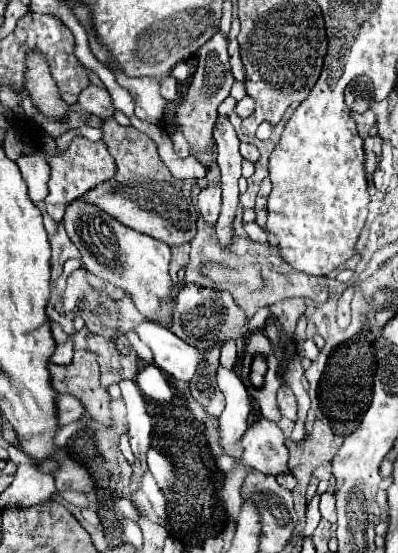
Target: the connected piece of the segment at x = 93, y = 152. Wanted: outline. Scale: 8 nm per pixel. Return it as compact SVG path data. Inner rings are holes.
M25 132L33 142L37 142L37 146L51 156L49 158L49 166L51 166L51 178L49 178L49 196L45 198L45 204L47 204L47 212L53 220L61 222L63 220L63 214L65 214L65 208L75 200L75 198L81 198L87 190L95 188L97 184L109 180L109 176L113 176L115 172L115 160L111 158L109 150L105 148L103 142L89 142L87 138L73 138L73 142L69 144L67 152L65 154L55 154L55 140L45 134L45 132L39 132L39 134L33 134L33 132Z

